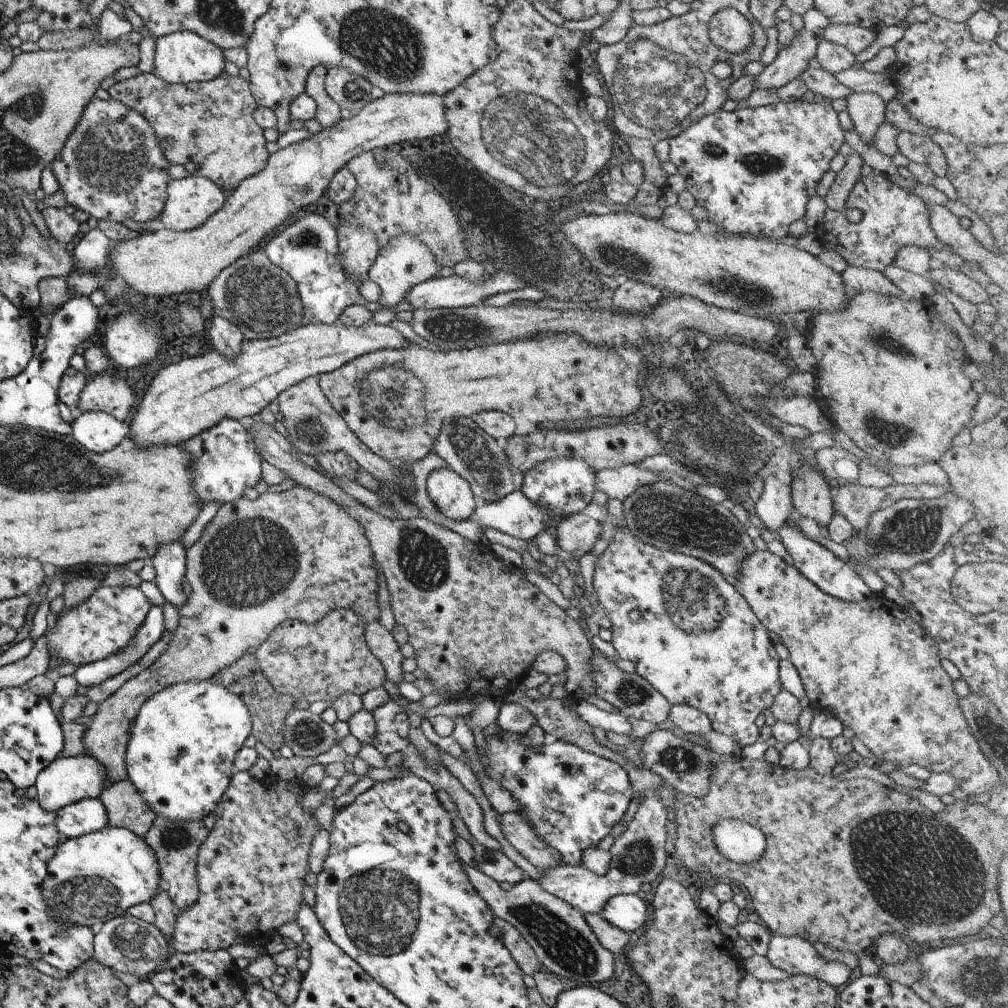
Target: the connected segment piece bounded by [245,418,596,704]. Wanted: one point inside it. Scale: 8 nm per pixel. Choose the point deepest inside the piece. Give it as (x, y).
(475, 625)

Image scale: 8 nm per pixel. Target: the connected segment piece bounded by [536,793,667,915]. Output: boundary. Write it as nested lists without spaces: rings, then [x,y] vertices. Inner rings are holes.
[[[651,793],[645,795],[641,800],[633,819],[611,844],[608,852],[611,856],[610,868],[607,874],[602,876],[585,873],[580,866],[557,866],[541,871],[541,878],[536,882],[549,894],[557,896],[561,900],[573,906],[573,908],[584,914],[599,914],[603,904],[613,895],[635,894],[641,884],[645,882],[653,885],[655,878],[659,877],[663,866],[665,866],[665,829],[667,812],[657,796]]]

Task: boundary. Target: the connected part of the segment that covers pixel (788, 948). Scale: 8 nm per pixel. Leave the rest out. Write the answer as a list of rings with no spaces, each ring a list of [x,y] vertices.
[[[771,935],[766,958],[769,964],[787,974],[807,975],[836,988],[855,975],[841,962],[823,960],[812,943],[797,935]]]

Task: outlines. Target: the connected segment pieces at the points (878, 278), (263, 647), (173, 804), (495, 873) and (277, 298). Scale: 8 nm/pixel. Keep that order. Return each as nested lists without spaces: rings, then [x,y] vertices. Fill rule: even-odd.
[[[847,265],[840,272],[843,288],[849,295],[860,291],[875,291],[876,293],[889,294],[889,296],[901,296],[902,292],[887,280],[880,272]]]
[[[330,610],[315,624],[283,621],[271,630],[267,640],[261,642],[252,651],[252,655],[259,665],[261,674],[265,676],[265,680],[276,693],[290,696],[293,700],[303,698],[309,704],[317,702],[317,700],[333,704],[343,694],[363,696],[367,690],[381,688],[384,681],[383,667],[367,648],[363,620],[359,616],[355,616],[352,610]]]
[[[209,680],[171,684],[145,700],[137,711],[125,748],[126,779],[133,784],[155,817],[182,822],[202,820],[215,810],[233,773],[235,753],[252,731],[253,721],[245,704],[223,686]]]
[[[471,839],[469,846],[474,866],[497,884],[500,882],[517,884],[526,877],[525,873],[500,850],[483,848],[473,839]]]
[[[263,248],[228,264],[206,287],[208,313],[230,320],[245,340],[277,338],[303,325],[295,282],[265,256]]]

